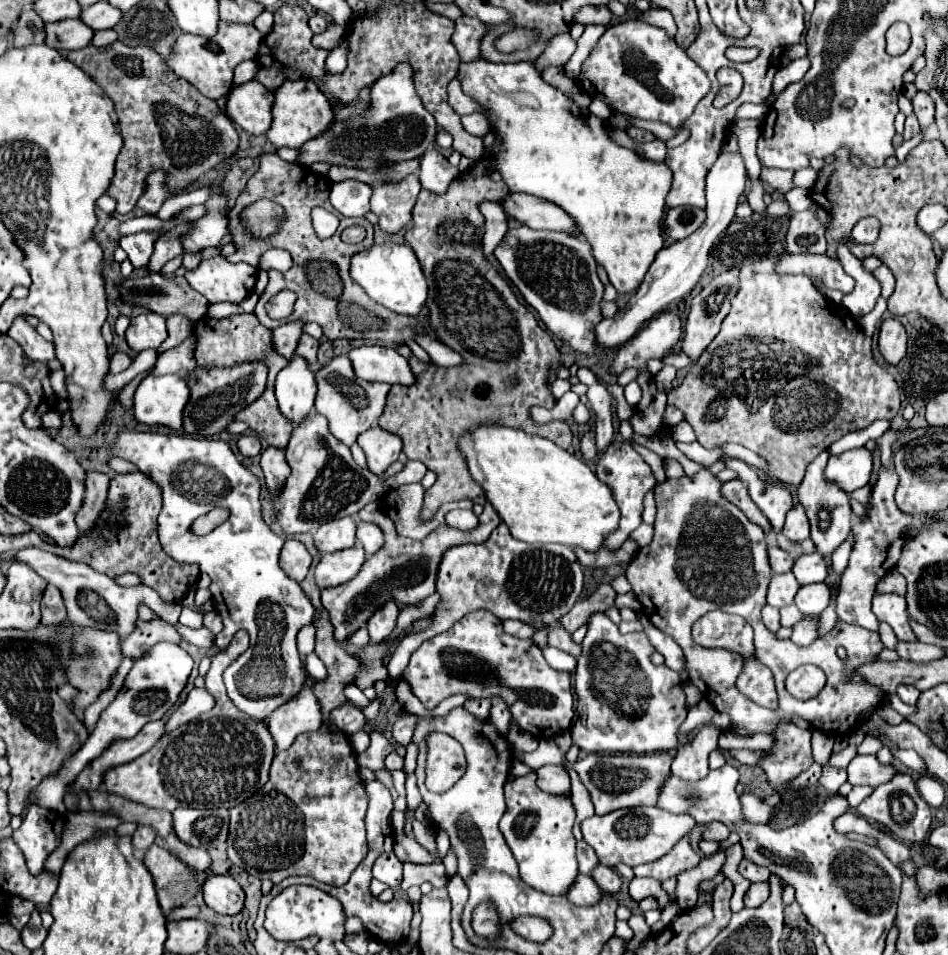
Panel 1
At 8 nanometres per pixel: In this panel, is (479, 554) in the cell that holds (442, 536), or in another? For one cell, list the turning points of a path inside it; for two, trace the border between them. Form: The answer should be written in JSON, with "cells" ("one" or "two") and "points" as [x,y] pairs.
{"cells":"two","points":[[436,594],[437,571],[443,553],[449,547],[465,543],[484,543],[502,522]]}

